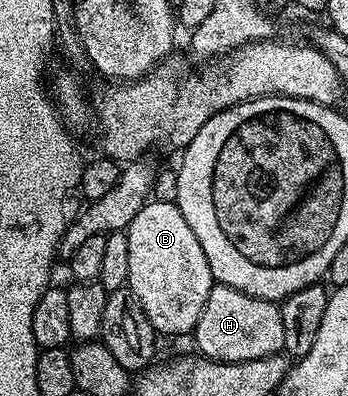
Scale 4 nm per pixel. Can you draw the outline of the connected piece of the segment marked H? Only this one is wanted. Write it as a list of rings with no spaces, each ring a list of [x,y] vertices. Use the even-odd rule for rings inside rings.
[[[217,284],[208,292],[208,304],[192,331],[197,353],[213,362],[260,360],[284,351],[284,320],[279,303],[248,296],[236,288]]]

